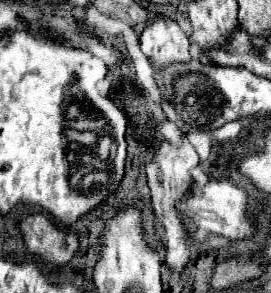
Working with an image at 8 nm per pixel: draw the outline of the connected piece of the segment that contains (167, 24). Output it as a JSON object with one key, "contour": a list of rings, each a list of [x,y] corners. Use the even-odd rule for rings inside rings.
{"contour":[[[162,16],[150,20],[150,26],[140,36],[140,48],[156,70],[166,68],[168,64],[184,64],[190,60],[188,36],[174,20]]]}

